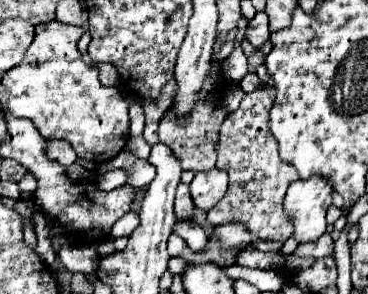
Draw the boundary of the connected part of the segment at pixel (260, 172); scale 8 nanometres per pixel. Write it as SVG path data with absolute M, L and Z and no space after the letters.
M260 87L254 93L244 95L240 107L224 119L220 127L220 141L216 145L216 167L230 175L230 187L224 199L208 211L208 221L216 227L238 221L262 241L284 243L294 229L288 217L282 213L282 201L288 185L298 179L298 173L292 165L286 165L286 161L278 157L278 143L270 133L268 111L274 103L274 95L274 87Z

